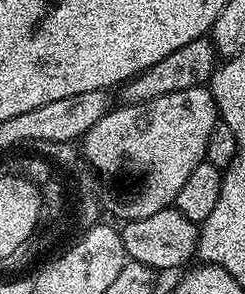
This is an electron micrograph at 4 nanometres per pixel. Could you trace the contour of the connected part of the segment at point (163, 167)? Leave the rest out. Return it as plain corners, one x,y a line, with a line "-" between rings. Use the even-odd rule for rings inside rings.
206,86
180,90
173,94
164,94
159,98
150,99
146,101
146,103
124,104
122,106
122,108
120,108
120,106
113,108
90,128
87,134
82,138
82,153
89,163
93,165
98,176
103,180
101,191
101,205
103,209
107,213
109,211
122,218
121,220
130,221
150,217
152,214
156,214
158,210
171,207
175,203
178,191
181,190
187,178
190,178
191,171
205,160
206,142
209,141
209,136
213,133
214,126
219,123
220,119
216,103
213,100
212,91

